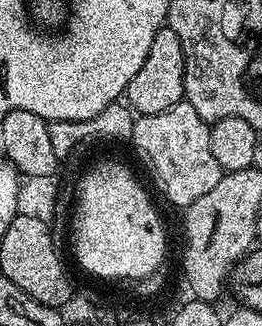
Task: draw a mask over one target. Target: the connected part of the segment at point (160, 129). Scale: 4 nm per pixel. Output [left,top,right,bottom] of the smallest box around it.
[129,99,225,207]

